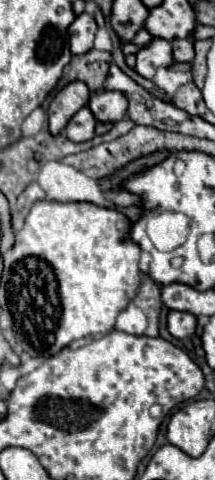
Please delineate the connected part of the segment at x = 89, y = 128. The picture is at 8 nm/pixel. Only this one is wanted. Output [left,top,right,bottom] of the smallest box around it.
[63,107,95,141]

